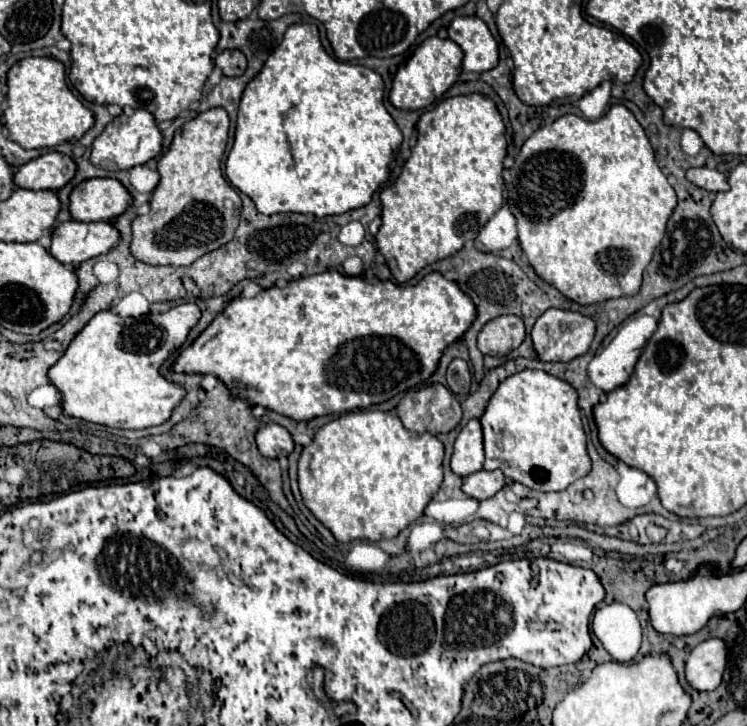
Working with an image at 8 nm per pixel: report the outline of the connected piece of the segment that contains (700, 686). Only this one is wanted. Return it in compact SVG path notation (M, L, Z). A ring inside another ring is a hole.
M710 638L698 644L686 660L686 682L696 692L716 690L726 670L728 650L720 638Z

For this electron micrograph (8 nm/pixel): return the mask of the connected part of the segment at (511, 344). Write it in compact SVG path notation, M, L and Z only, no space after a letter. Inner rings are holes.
M498 316L482 328L478 336L478 348L488 356L506 356L516 350L524 338L526 326L518 316Z

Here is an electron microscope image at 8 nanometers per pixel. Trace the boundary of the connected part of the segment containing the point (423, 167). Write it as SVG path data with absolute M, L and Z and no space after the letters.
M484 94L446 98L422 114L416 128L420 136L402 174L380 194L382 226L376 246L400 284L412 280L424 266L452 256L466 240L474 240L504 202L502 162L508 142L492 98Z

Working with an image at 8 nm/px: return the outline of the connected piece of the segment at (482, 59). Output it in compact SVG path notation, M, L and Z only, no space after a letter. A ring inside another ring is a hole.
M458 16L448 28L450 40L464 50L462 70L486 72L498 64L498 44L478 16Z

